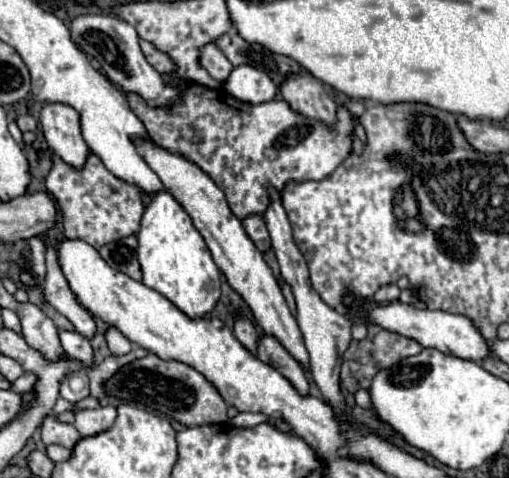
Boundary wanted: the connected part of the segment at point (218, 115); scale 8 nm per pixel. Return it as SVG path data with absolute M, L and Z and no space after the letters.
M180 82L180 104L176 104L172 110L166 108L150 108L146 102L136 96L128 94L126 100L132 108L132 112L142 120L148 134L158 142L162 148L170 152L178 152L186 156L190 162L198 164L226 194L226 200L230 204L230 210L242 220L250 214L264 214L266 206L270 204L268 186L276 186L280 192L284 190L284 184L288 180L322 180L330 176L338 164L346 156L352 154L352 138L354 138L354 126L356 116L348 112L346 106L338 106L336 122L332 126L326 126L318 120L310 120L290 108L286 100L270 100L264 104L246 104L236 100L224 90L212 90L194 82Z

